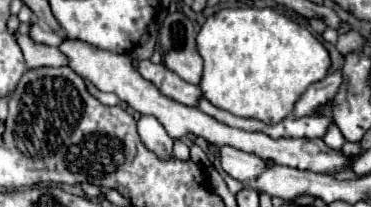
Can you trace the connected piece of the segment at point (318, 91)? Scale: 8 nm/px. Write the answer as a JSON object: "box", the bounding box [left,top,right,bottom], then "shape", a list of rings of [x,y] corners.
{"box":[294,71,342,119],"shape":[[[332,71],[322,81],[310,85],[306,89],[306,93],[302,95],[302,99],[296,103],[294,117],[298,119],[298,117],[312,115],[318,105],[324,105],[324,103],[334,99],[334,95],[338,93],[340,85],[342,85],[342,71]]]}

